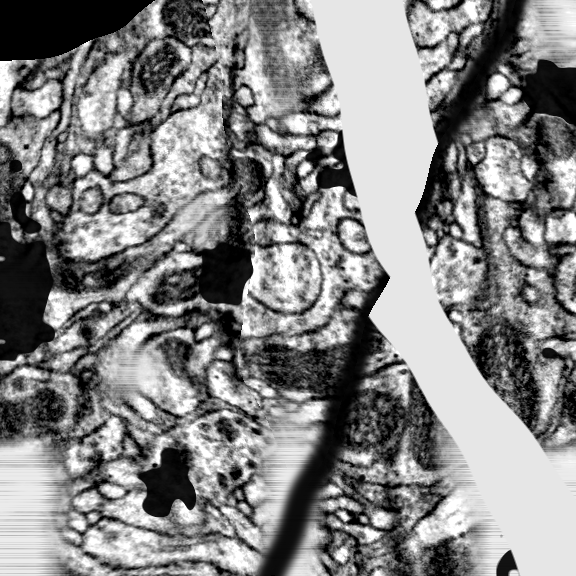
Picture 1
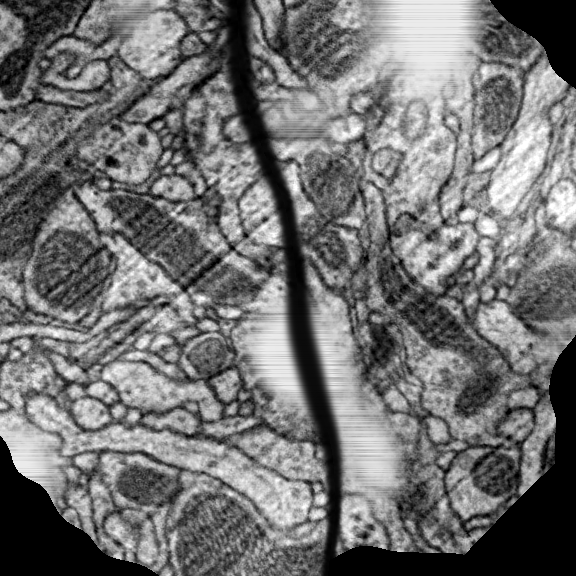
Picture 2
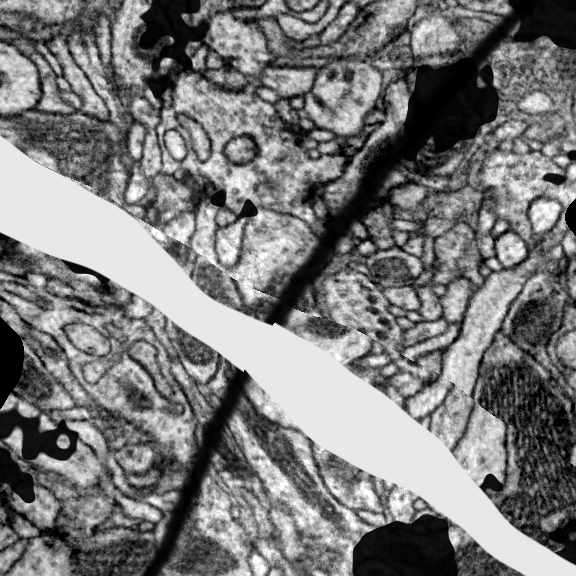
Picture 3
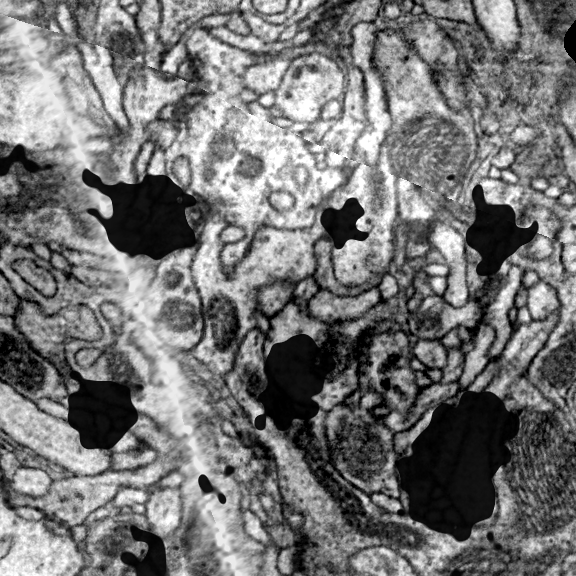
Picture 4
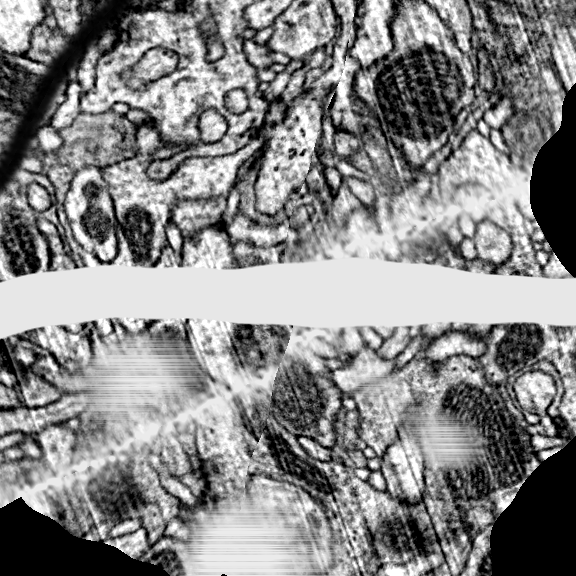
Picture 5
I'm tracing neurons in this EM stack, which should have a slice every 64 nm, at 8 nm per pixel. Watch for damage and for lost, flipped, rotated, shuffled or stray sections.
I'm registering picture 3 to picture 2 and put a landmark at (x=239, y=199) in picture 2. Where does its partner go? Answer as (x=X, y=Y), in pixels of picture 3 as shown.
(x=292, y=212)

